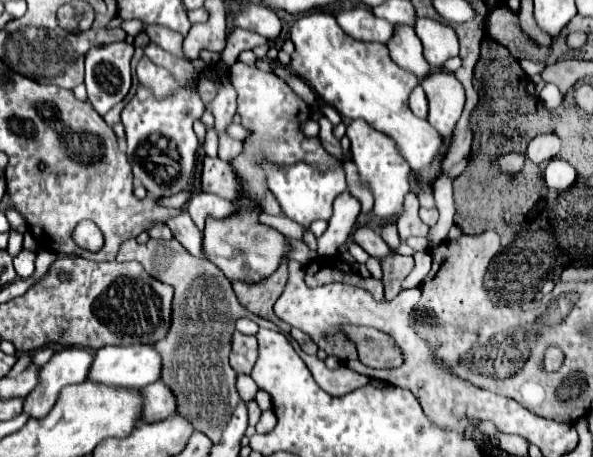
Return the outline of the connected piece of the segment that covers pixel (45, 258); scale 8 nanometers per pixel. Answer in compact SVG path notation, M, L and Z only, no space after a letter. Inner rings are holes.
M41 249L39 253L37 253L37 269L35 269L35 273L31 275L31 279L41 279L43 275L45 275L45 271L49 269L49 265L53 263L53 261L57 260L58 258L62 257L73 257L72 255L65 255L65 254L55 254L51 253L51 251L45 251L45 249Z

